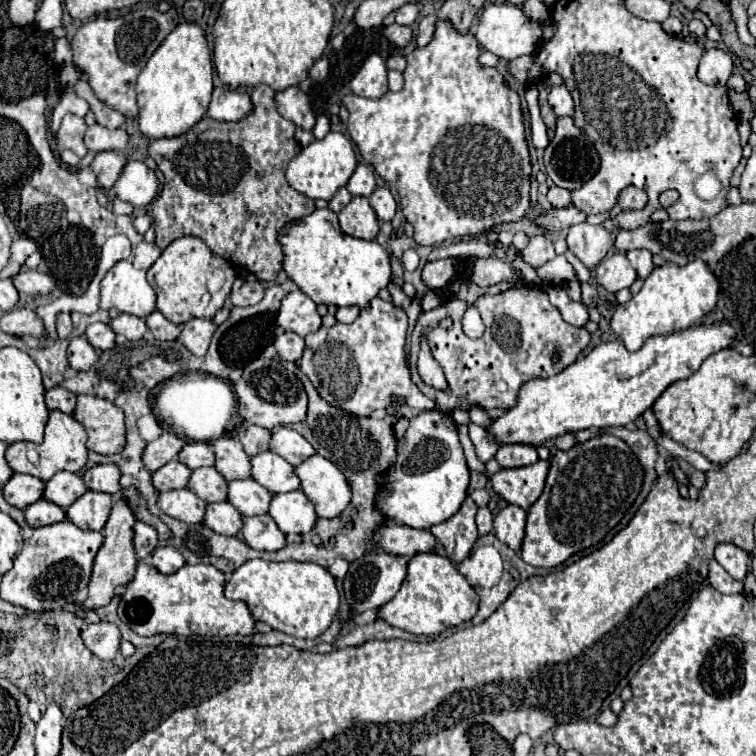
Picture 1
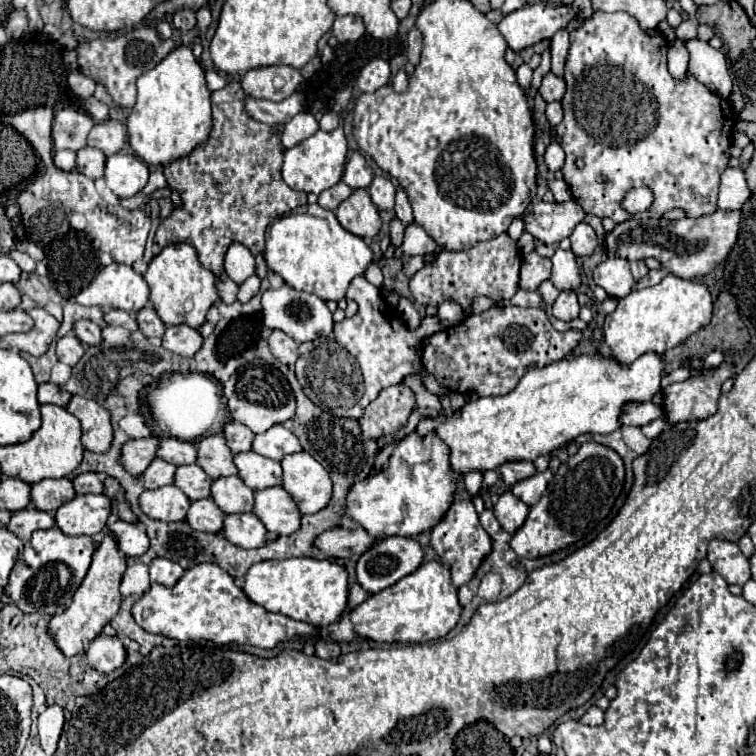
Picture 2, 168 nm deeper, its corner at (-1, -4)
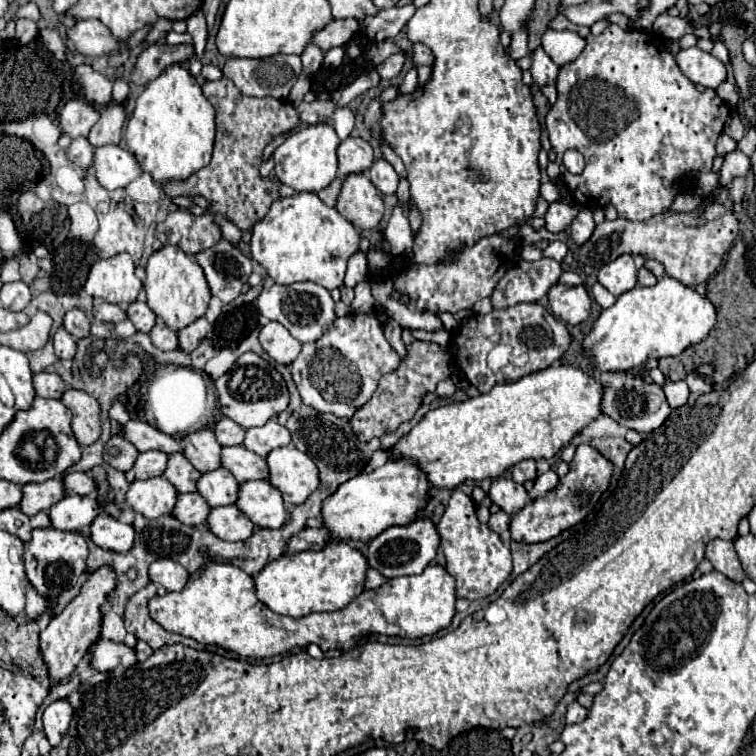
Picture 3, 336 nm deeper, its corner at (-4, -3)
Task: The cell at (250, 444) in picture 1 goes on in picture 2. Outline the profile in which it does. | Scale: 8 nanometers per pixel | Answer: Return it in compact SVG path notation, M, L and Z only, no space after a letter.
M228 422L224 426L224 438L226 438L226 444L228 448L238 454L238 452L248 452L252 450L252 438L254 438L254 432L250 428L246 428L244 424L240 422Z

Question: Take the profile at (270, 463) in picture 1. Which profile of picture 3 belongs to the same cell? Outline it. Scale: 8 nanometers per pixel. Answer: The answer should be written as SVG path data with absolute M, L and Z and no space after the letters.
M243 445L223 447L221 461L223 461L223 467L231 471L239 483L269 479L269 467L265 463L265 457L245 449Z

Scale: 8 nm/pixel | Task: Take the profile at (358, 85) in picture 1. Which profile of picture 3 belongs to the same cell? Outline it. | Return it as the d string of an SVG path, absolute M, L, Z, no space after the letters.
M397 53L397 55L391 55L389 59L385 59L381 65L377 65L377 73L383 81L389 81L393 77L399 75L401 67L403 67L403 61L405 61L405 55Z

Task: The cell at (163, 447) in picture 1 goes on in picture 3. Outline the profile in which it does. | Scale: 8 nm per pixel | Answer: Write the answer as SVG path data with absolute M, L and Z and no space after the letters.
M113 435L107 441L105 451L103 451L103 459L119 471L129 471L135 463L137 455L139 455L137 447L133 447L133 443L129 443L123 435Z

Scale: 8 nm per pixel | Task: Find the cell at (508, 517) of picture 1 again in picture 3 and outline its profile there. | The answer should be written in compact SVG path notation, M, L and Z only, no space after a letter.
M495 479L491 489L489 489L489 497L507 515L519 513L527 505L527 501L529 501L525 487L515 483L515 481L511 481L511 479Z

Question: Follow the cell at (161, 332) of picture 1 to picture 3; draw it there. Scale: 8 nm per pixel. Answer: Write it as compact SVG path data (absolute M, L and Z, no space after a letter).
M135 301L129 305L127 317L133 321L137 331L141 331L141 333L149 333L155 327L155 319L157 319L155 313L149 309L149 305L141 303L141 301Z

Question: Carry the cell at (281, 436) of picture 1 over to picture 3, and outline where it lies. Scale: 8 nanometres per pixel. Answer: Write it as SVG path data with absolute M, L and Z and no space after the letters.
M267 421L263 427L251 427L245 433L245 447L261 457L269 455L269 451L279 449L283 445L291 443L291 435L289 429L279 425L277 421Z

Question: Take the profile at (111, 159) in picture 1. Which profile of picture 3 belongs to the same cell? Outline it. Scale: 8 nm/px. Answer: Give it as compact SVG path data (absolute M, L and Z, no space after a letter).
M77 137L71 141L69 149L67 149L67 157L71 159L71 163L89 169L93 165L93 151L95 147L85 139L85 137Z

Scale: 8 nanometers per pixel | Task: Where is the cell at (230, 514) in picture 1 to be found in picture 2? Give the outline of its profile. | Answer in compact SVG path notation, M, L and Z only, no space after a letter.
M202 498L202 500L196 500L190 504L186 522L190 524L190 528L194 528L198 532L216 534L222 530L222 516L224 516L224 512L210 498Z

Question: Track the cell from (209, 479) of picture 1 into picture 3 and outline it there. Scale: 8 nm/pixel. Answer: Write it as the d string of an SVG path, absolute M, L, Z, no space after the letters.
M175 453L169 455L169 463L167 469L163 473L179 493L195 493L197 491L197 479L201 477L201 473L185 459L183 453Z

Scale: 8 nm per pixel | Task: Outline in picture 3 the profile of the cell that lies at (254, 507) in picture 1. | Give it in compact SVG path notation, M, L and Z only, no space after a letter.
M215 469L209 473L203 473L197 483L199 493L207 499L211 507L223 507L223 505L235 505L237 503L237 491L239 483L229 475L229 471Z

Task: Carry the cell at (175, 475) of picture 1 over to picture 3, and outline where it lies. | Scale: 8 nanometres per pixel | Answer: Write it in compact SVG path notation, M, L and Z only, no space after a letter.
M145 451L145 453L139 453L133 471L137 479L153 479L165 473L167 461L169 461L169 455L165 455L163 451Z

